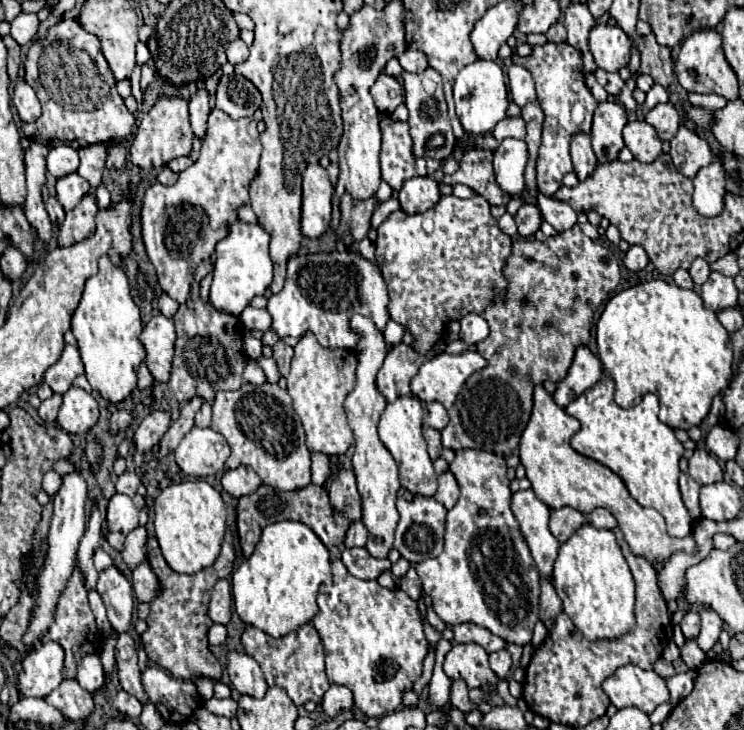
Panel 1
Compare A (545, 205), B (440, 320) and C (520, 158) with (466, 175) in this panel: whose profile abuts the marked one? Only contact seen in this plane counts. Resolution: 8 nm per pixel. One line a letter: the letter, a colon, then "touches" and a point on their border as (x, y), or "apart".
A: apart
B: touches (484, 198)
C: touches (495, 178)

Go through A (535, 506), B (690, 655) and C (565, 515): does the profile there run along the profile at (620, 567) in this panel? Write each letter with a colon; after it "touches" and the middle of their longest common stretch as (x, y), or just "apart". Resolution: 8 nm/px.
A: touches (555, 561)
B: apart
C: touches (574, 531)

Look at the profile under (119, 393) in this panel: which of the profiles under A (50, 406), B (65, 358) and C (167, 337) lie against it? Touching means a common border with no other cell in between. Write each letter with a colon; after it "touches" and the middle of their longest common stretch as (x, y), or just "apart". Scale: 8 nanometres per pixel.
A: apart
B: touches (81, 359)
C: touches (141, 341)

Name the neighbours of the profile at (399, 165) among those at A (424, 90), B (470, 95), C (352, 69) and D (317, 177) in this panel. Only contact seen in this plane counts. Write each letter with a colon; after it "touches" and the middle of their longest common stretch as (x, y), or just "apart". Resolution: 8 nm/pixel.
A: touches (417, 156)
B: apart
C: touches (381, 138)
D: apart

